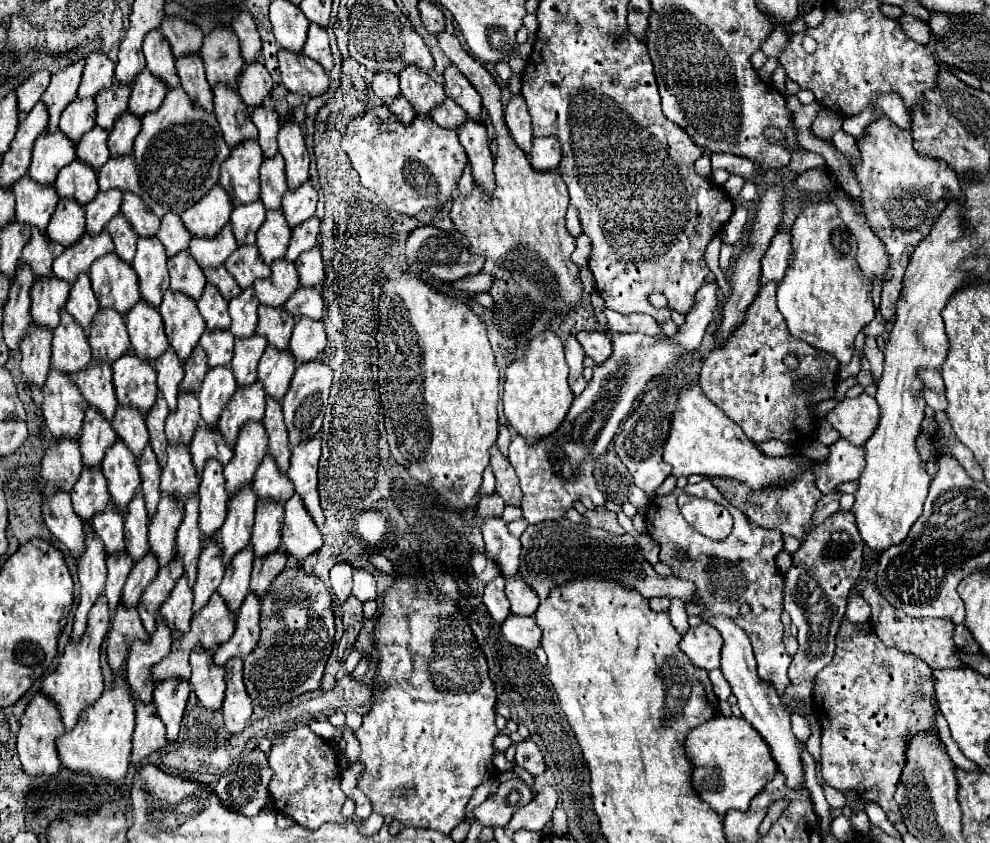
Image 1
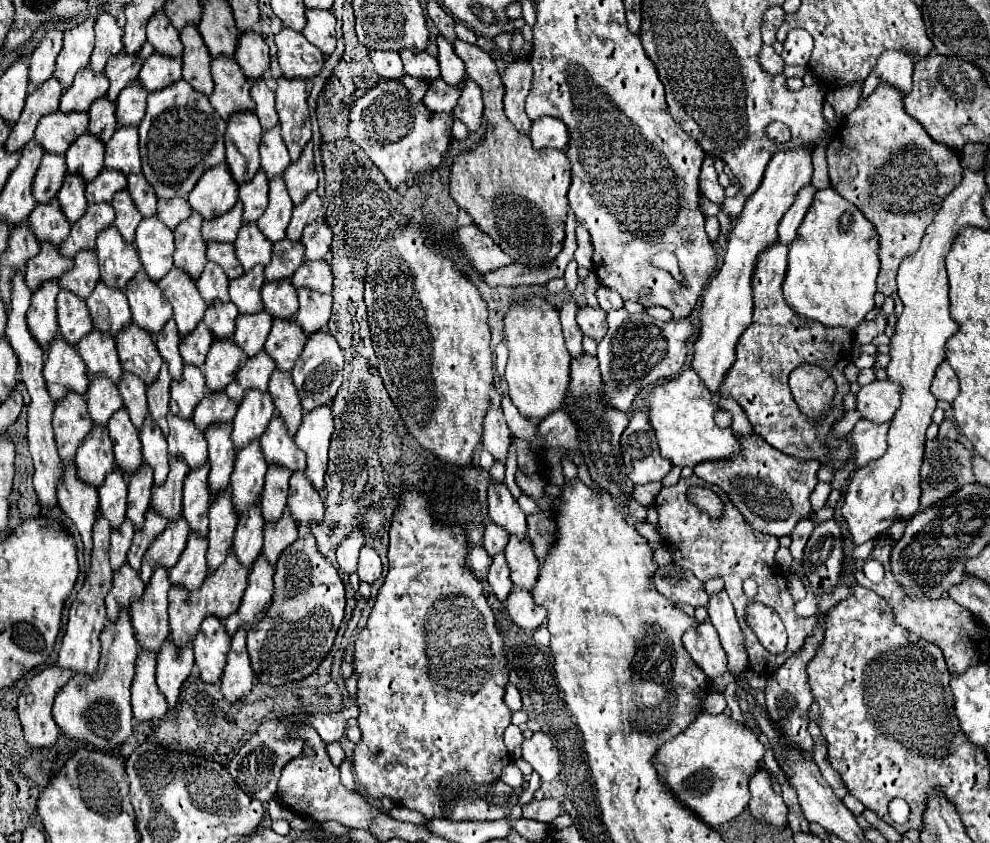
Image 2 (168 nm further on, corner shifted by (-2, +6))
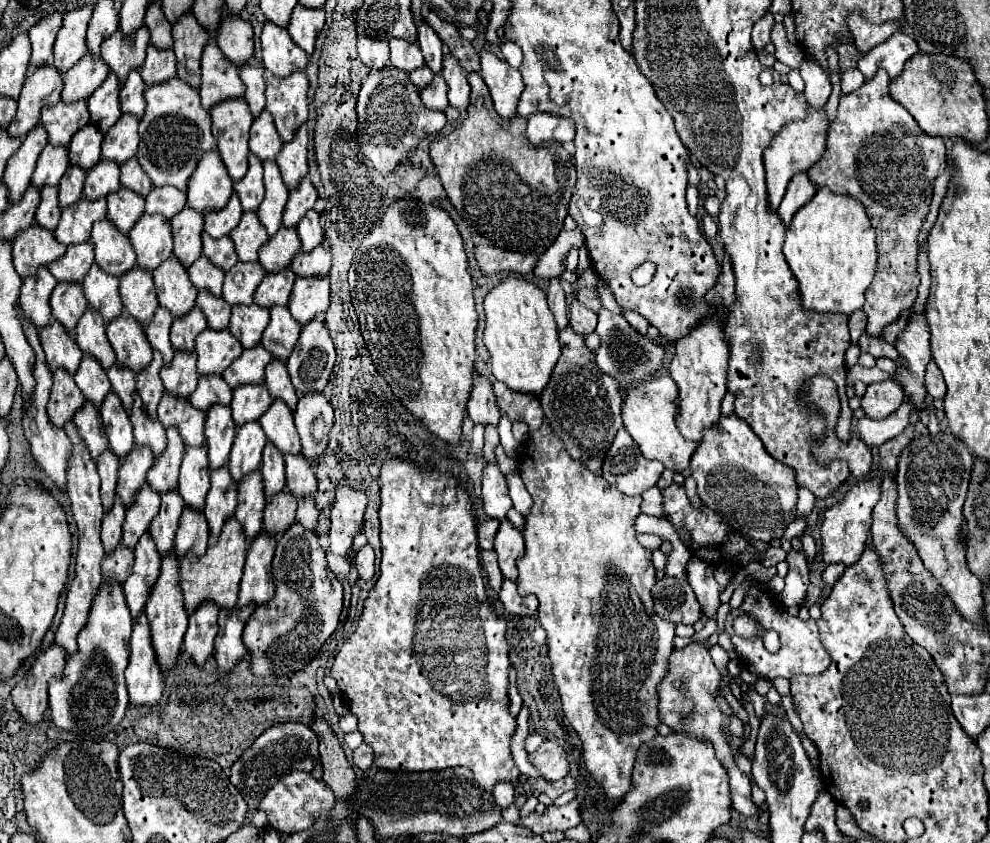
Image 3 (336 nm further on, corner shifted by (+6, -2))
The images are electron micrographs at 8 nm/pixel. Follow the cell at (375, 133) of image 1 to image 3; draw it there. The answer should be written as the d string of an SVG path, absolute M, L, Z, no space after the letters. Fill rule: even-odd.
M391 63L389 67L385 67L385 71L375 71L363 79L357 101L357 113L359 145L363 153L371 159L373 167L383 175L393 171L401 163L401 159L421 143L423 137L433 137L447 123L443 111L429 111L421 103L419 91L409 79L409 73L397 71L397 67L393 67ZM413 127L419 129L413 131Z

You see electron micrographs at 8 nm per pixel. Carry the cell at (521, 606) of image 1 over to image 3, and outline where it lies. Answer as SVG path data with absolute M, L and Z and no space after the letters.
M499 523L499 531L495 535L495 551L499 555L499 567L505 579L517 581L517 557L525 553L523 535L513 529L513 523Z

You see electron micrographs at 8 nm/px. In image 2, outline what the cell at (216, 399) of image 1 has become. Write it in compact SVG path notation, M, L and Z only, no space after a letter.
M213 341L207 361L203 365L203 375L207 379L207 391L219 393L223 391L237 375L237 371L245 365L243 351L233 341Z

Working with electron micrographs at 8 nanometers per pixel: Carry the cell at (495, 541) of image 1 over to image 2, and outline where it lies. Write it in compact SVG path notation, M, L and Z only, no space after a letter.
M503 483L489 485L489 517L509 535L517 535L519 539L525 539L527 533L525 513L519 509L517 501L511 497L511 493Z

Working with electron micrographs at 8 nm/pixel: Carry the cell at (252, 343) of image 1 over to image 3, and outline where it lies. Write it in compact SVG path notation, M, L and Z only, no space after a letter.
M255 303L233 307L229 331L233 331L233 335L241 341L245 349L261 341L261 335L267 325L269 325L269 311L265 311L265 307L257 307Z

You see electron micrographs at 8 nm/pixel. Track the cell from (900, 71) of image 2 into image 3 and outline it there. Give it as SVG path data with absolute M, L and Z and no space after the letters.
M893 33L883 43L875 45L867 55L857 61L857 69L865 75L865 79L873 77L877 69L885 69L889 77L897 77L903 71L903 65L909 57L917 53L917 43L913 37L905 33Z

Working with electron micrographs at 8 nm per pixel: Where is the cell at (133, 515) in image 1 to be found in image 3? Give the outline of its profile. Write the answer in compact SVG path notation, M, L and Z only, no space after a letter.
M133 447L125 459L121 459L117 495L129 507L133 503L135 493L145 483L145 475L153 463L153 451L149 447Z

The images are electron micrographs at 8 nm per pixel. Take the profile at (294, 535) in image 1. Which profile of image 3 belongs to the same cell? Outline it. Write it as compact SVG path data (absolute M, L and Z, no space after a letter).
M301 453L285 455L285 471L287 471L287 489L295 497L305 497L305 495L317 493L315 467Z

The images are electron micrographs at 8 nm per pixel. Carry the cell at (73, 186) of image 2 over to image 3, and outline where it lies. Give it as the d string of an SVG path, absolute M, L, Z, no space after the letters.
M69 167L59 183L59 205L61 207L69 207L73 203L77 203L77 199L81 199L81 191L83 191L83 183L85 183L85 171L81 171L81 167Z

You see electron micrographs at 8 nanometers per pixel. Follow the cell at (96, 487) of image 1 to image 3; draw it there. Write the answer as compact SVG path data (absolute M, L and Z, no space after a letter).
M85 401L85 407L81 407L81 411L77 411L77 415L73 415L73 423L77 425L79 437L89 447L91 457L97 461L97 457L109 447L109 443L105 439L105 427L101 423L99 409L93 407L89 401Z

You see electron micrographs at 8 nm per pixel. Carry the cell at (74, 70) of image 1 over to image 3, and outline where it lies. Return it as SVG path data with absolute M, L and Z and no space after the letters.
M85 5L81 9L65 13L63 27L55 39L53 65L57 67L57 71L65 73L85 55L85 51L87 51L85 31L87 31L87 23L91 19L91 11L93 11L93 7Z

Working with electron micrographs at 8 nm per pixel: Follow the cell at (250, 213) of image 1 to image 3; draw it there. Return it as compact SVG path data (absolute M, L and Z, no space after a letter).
M249 153L249 171L247 171L247 175L243 179L239 179L233 187L239 193L239 199L241 199L245 211L253 211L261 205L261 199L265 195L263 165L259 163L259 159L253 153Z

